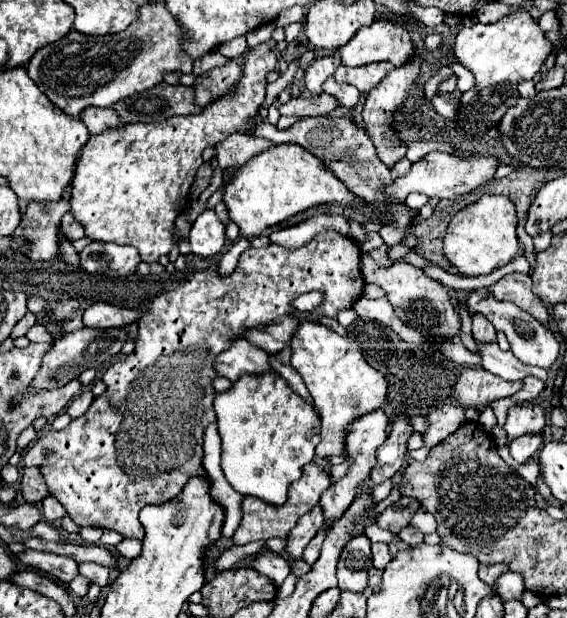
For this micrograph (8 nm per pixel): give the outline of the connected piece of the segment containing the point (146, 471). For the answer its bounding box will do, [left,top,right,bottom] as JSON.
[25,232,363,540]

